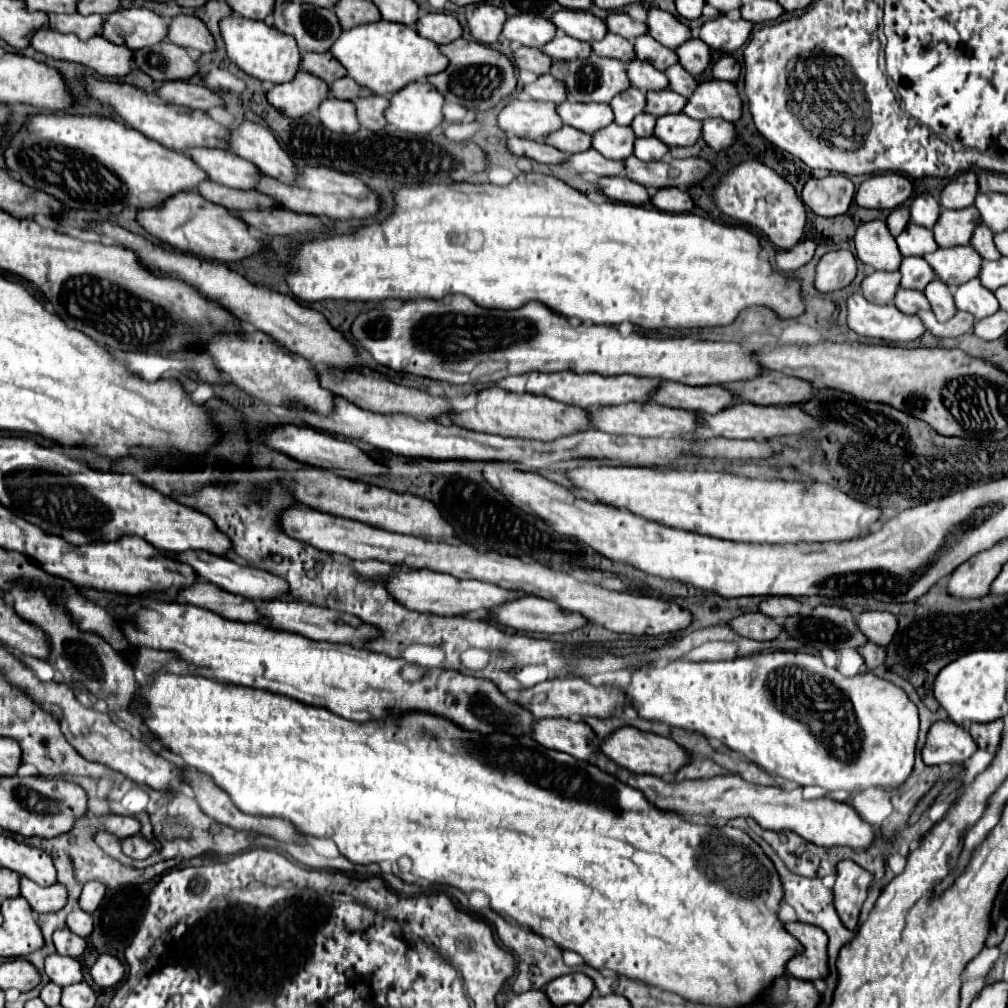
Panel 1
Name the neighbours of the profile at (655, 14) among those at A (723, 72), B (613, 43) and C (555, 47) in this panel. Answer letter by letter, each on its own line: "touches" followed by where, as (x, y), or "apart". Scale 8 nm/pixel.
A: apart
B: apart
C: apart

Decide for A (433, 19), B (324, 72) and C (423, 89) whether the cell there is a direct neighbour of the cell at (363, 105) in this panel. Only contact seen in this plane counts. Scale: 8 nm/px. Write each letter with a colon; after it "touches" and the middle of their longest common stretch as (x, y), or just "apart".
A: apart
B: apart
C: touches (385, 110)

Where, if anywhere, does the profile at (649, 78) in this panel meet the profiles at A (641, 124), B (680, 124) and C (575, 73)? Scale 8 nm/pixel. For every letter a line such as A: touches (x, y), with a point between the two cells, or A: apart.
A: apart
B: apart
C: touches (627, 75)

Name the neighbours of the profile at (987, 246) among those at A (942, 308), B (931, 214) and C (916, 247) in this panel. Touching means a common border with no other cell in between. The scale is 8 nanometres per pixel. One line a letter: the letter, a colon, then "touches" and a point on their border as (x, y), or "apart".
A: apart
B: apart
C: apart

